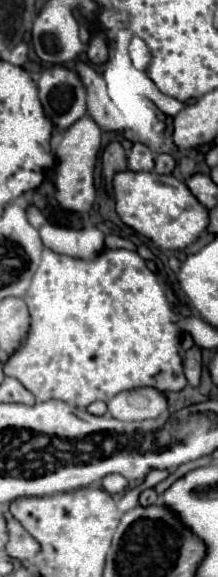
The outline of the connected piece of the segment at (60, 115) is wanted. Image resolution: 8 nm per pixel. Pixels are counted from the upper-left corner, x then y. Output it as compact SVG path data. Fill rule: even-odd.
M64 65L44 69L38 91L44 111L56 129L68 129L86 115L86 87L76 71Z

